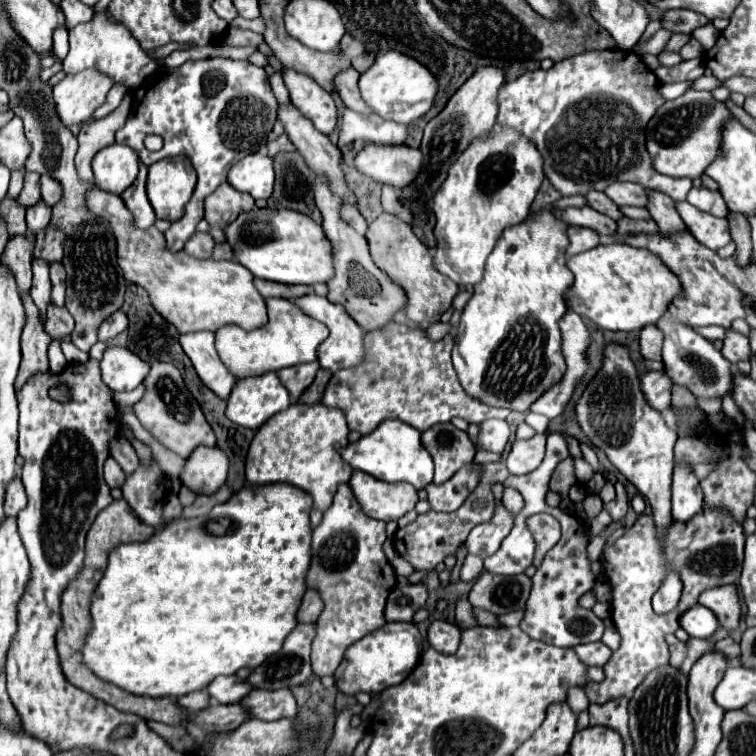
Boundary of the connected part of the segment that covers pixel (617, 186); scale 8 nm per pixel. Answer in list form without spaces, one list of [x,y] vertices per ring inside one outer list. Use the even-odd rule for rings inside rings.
[[[612,183],[604,191],[616,205],[632,205],[632,207],[646,207],[648,193],[638,183]]]

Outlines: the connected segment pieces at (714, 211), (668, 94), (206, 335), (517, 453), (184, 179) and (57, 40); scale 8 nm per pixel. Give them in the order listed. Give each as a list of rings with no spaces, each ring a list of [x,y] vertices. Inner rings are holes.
[[[692,187],[686,201],[704,213],[710,213],[716,217],[728,215],[728,207],[726,207],[726,203],[718,191],[710,191],[706,187]]]
[[[670,83],[670,85],[662,85],[660,93],[662,93],[666,99],[676,99],[676,97],[680,97],[682,93],[686,93],[686,89],[684,89],[684,83]]]
[[[196,331],[180,335],[182,349],[190,357],[198,377],[202,383],[212,389],[220,399],[228,399],[236,379],[226,371],[224,363],[220,361],[214,349],[214,333],[210,331]]]
[[[538,433],[530,439],[516,439],[506,459],[508,471],[512,475],[524,475],[534,471],[542,463],[544,451],[546,451],[546,433]]]
[[[170,157],[150,165],[148,199],[158,219],[178,221],[196,187],[196,171],[186,157]]]
[[[56,29],[54,33],[54,45],[52,51],[58,59],[64,59],[68,53],[68,31],[66,29]]]

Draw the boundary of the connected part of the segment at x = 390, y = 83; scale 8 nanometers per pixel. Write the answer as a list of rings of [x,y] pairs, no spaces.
[[[386,51],[374,59],[372,67],[364,75],[360,75],[360,93],[362,99],[382,119],[392,119],[408,125],[432,107],[432,101],[438,93],[438,79],[428,67],[418,63],[416,59],[400,51]]]

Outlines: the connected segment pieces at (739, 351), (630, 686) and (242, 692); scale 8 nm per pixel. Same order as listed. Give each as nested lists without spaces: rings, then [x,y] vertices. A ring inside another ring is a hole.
[[[728,329],[726,339],[724,339],[722,353],[724,353],[724,357],[726,357],[730,363],[750,361],[750,341],[748,341],[748,337],[736,335],[734,331]]]
[[[704,505],[702,511],[688,523],[672,521],[664,537],[656,535],[652,515],[640,515],[638,521],[614,545],[604,547],[600,563],[612,583],[612,621],[622,635],[622,645],[604,665],[606,679],[602,683],[586,685],[590,703],[606,703],[608,699],[630,695],[648,671],[668,663],[670,651],[664,635],[674,633],[680,627],[680,613],[694,605],[702,591],[738,583],[744,561],[744,541],[746,537],[742,525],[728,511],[716,511]],[[668,571],[676,571],[680,575],[684,589],[676,609],[658,615],[652,611],[650,601]]]
[[[220,675],[216,677],[210,685],[208,685],[208,693],[220,701],[222,705],[228,703],[238,703],[240,699],[244,699],[248,693],[252,691],[252,685],[248,681],[242,683],[242,679],[238,675]]]

